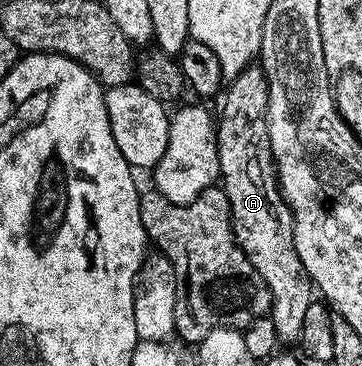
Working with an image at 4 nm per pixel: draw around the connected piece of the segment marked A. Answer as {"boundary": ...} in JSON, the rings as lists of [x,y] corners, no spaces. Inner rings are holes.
{"boundary":[[[250,65],[244,71],[240,71],[228,87],[224,92],[226,95],[225,104],[221,107],[221,119],[219,115],[215,126],[217,128],[217,156],[221,170],[219,179],[223,184],[223,190],[231,209],[233,235],[243,249],[247,261],[255,265],[259,277],[263,277],[271,293],[273,300],[268,317],[274,323],[278,340],[282,344],[293,345],[299,337],[299,329],[303,329],[307,308],[315,302],[315,288],[307,269],[303,269],[303,261],[299,261],[299,253],[295,249],[293,240],[293,214],[289,204],[281,195],[281,187],[277,183],[277,169],[273,165],[269,140],[269,82],[260,65]]]}

